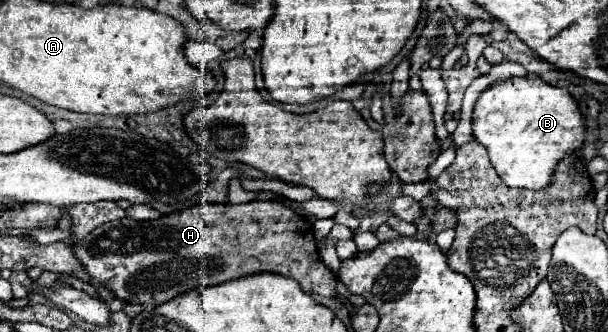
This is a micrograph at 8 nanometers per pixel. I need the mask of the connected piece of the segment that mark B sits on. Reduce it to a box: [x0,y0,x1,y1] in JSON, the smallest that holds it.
[472,76,586,190]

